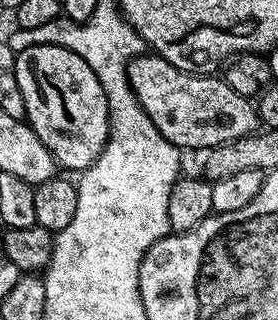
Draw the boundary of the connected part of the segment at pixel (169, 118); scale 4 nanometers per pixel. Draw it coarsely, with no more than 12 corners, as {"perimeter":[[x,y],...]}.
{"perimeter":[[157,55],[130,58],[132,91],[179,150],[259,128],[218,75]]}

